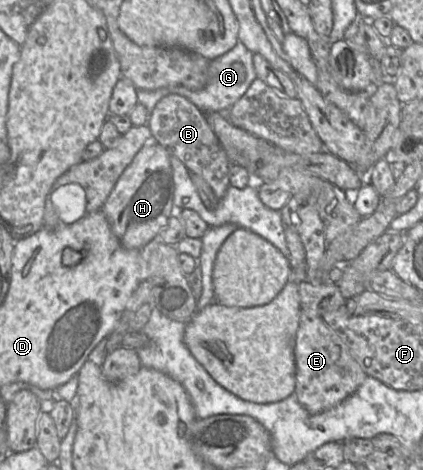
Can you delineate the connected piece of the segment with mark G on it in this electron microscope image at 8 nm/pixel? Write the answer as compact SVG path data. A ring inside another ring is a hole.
M238 40L232 49L210 60L208 66L208 81L203 89L192 91L180 85L156 90L137 89L138 103L145 106L149 113L151 113L163 97L169 94L178 94L187 98L204 113L226 113L248 90L253 80L257 78L253 66L253 54L254 53L249 51L245 45Z

